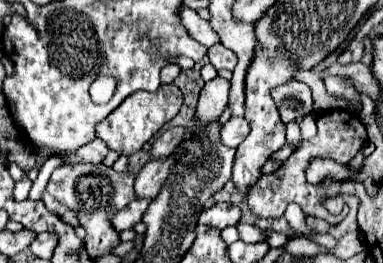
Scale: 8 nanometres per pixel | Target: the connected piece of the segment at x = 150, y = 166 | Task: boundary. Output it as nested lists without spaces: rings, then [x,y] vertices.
[[[176,153],[170,155],[168,159],[156,159],[150,161],[142,167],[142,171],[136,175],[134,181],[134,191],[136,191],[136,199],[154,199],[162,187],[162,183],[168,177],[170,167],[176,163]]]

